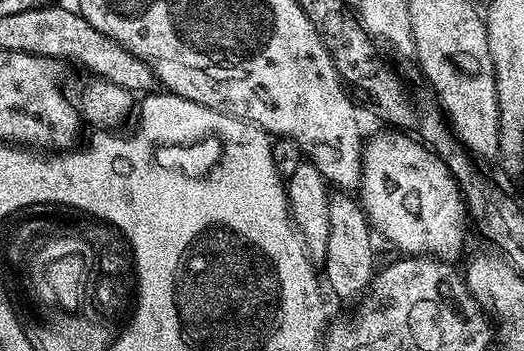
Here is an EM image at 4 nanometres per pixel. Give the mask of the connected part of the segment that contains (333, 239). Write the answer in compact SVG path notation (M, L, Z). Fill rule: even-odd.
M336 189L332 192L326 202L328 235L322 264L331 289L340 297L352 297L357 292L357 295L363 292L374 275L372 232L359 202L345 190Z

